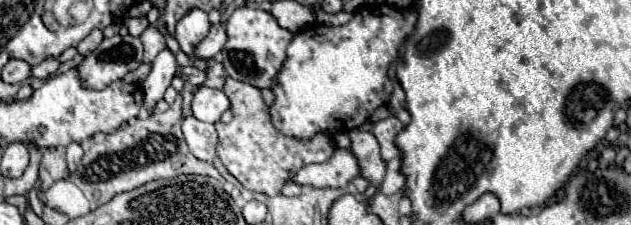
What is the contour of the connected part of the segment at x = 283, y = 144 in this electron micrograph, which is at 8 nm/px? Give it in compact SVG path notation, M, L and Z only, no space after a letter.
M229 77L225 83L225 95L231 101L233 119L227 125L215 125L219 133L217 155L221 157L227 171L245 189L275 197L301 167L309 163L325 163L335 153L335 145L325 133L317 133L313 139L293 139L281 135L271 123L269 107L265 105L259 89Z

